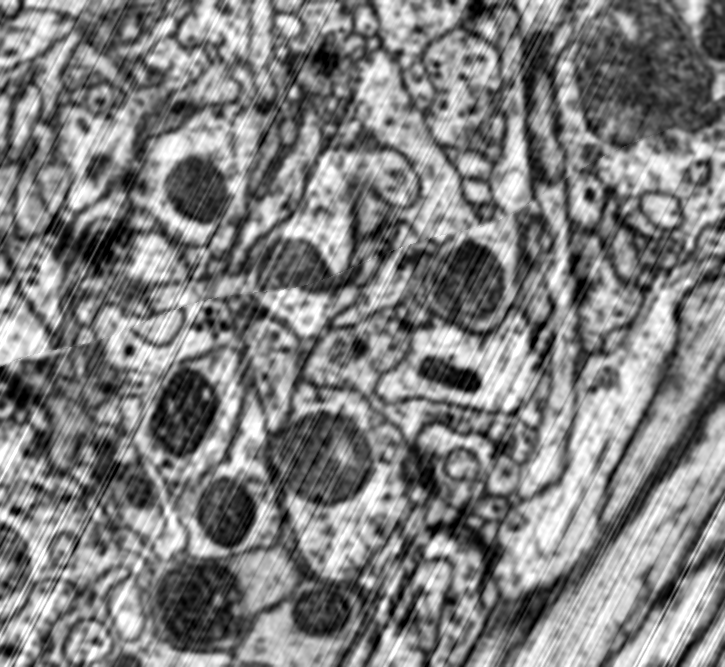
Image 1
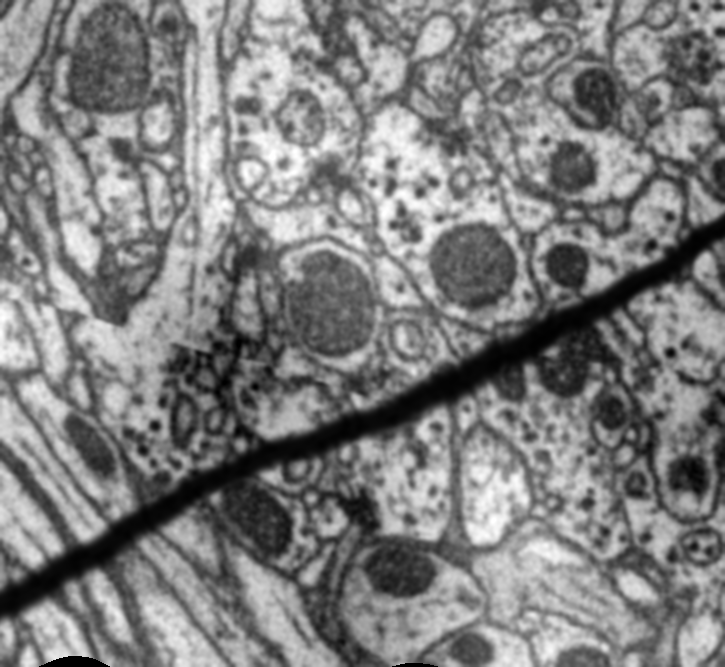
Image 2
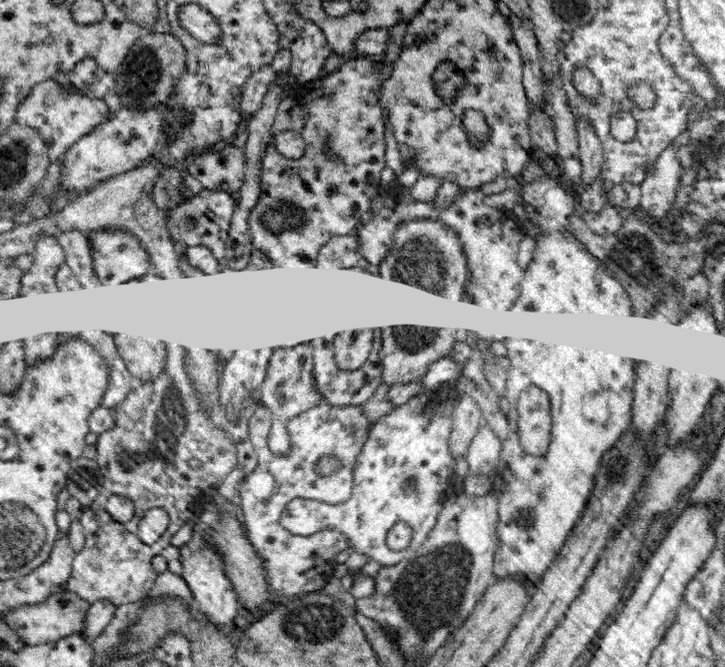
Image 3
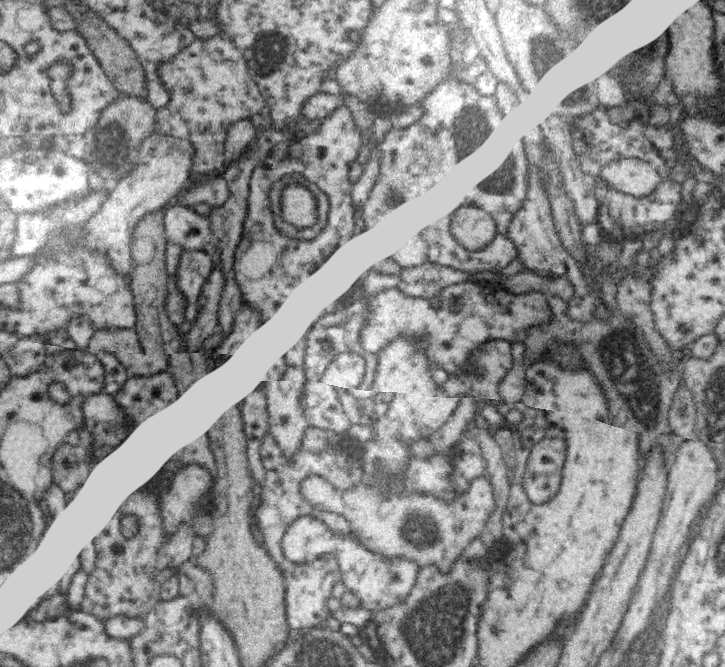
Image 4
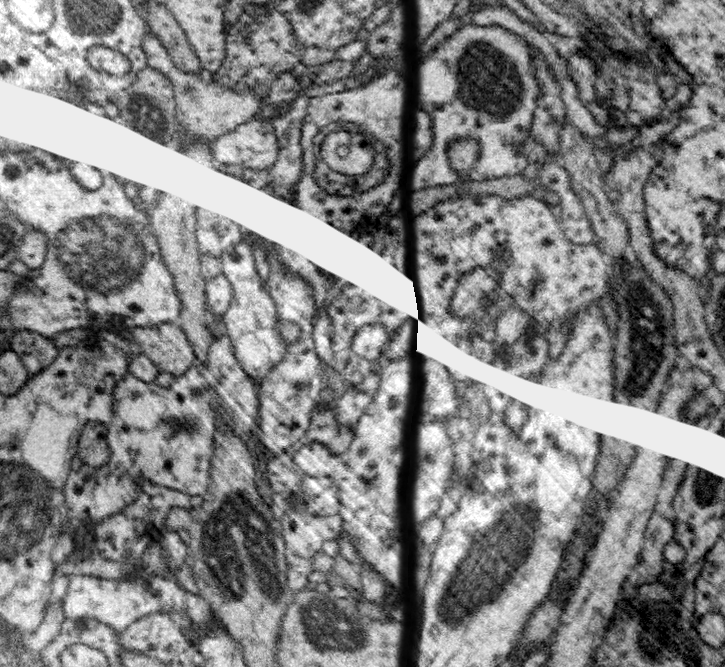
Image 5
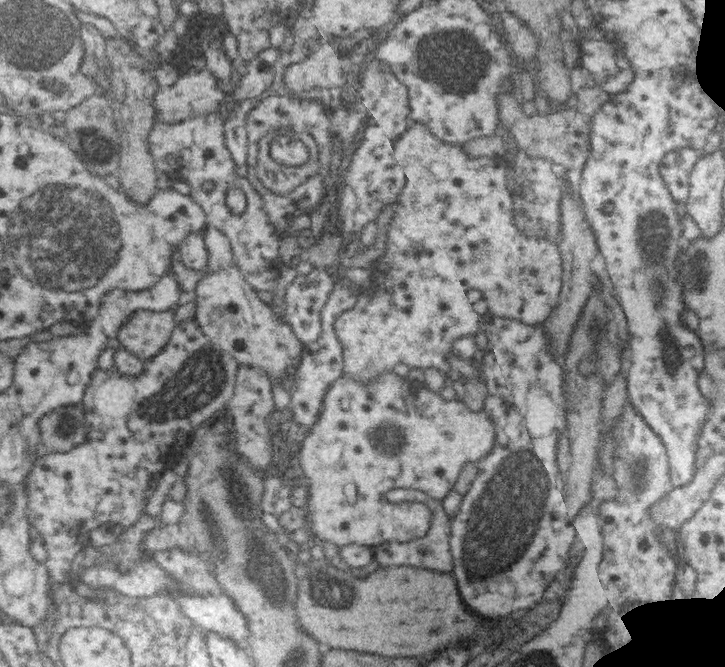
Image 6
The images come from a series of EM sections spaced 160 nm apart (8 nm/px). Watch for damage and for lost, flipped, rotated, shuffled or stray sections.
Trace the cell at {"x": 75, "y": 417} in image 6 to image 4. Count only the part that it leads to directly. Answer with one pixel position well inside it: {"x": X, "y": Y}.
{"x": 71, "y": 464}

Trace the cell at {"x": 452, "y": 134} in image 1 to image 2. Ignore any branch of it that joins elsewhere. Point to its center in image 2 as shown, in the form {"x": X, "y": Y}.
{"x": 284, "y": 54}

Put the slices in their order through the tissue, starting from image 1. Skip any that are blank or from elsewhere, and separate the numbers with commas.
1, 2, 3, 4, 5, 6

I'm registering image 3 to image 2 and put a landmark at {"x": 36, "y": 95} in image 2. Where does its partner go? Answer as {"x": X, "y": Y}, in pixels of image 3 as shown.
{"x": 706, "y": 80}

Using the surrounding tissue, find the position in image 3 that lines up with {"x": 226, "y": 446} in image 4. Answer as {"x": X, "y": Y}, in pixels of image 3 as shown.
{"x": 211, "y": 435}

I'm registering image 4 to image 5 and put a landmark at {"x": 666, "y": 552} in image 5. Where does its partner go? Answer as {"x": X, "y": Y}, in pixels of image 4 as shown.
{"x": 684, "y": 610}

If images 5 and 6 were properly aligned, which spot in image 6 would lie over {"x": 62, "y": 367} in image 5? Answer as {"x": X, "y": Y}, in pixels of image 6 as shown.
{"x": 30, "y": 365}

